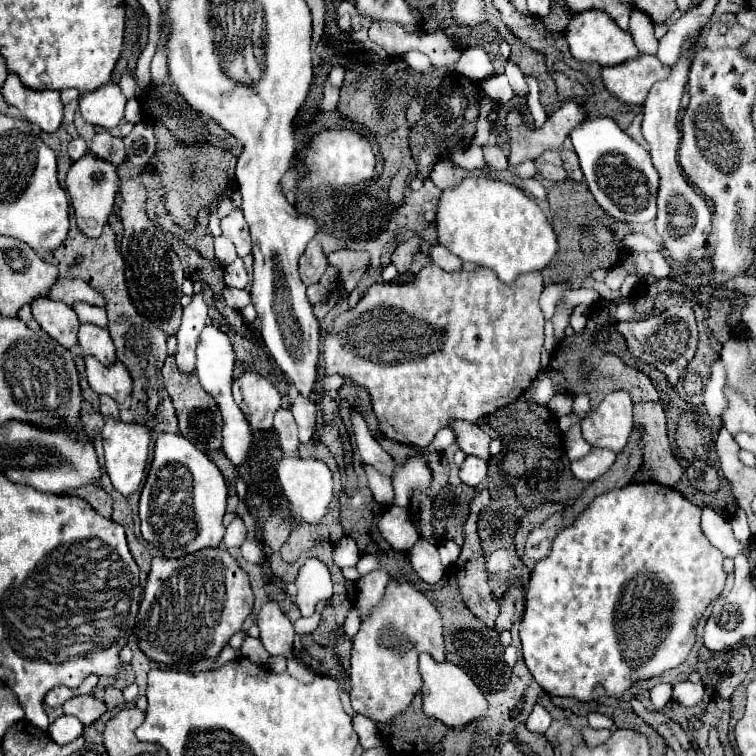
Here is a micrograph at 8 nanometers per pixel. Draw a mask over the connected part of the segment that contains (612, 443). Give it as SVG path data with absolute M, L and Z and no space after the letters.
M611 392L605 400L583 418L583 438L595 448L623 452L633 432L633 400L623 392Z

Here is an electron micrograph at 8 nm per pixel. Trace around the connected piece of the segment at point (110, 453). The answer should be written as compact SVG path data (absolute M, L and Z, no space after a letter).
M113 416L105 418L105 428L103 428L103 448L105 448L105 468L107 474L113 482L113 486L123 494L129 496L133 494L145 474L147 466L147 456L149 456L149 444L151 444L151 430L145 424L137 422L121 422Z

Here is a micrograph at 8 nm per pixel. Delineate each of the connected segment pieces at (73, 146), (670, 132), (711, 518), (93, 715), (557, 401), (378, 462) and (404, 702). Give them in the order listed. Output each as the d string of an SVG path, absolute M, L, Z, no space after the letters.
M73 138L73 140L69 142L69 156L71 156L73 162L79 160L85 152L87 152L87 144L85 144L83 138Z
M691 48L685 50L683 58L673 66L671 78L655 82L651 88L647 102L643 104L643 136L649 142L649 152L655 170L661 176L659 182L659 196L657 196L657 218L655 218L655 228L657 234L663 240L663 246L669 254L669 258L679 266L685 268L691 264L691 258L687 258L693 250L705 246L709 226L711 226L711 210L707 208L707 202L703 196L699 196L693 186L687 182L679 160L677 160L677 148L679 148L679 130L677 130L677 114L679 114L679 104L683 96L683 86L687 82L687 72L689 72L689 54Z
M703 506L703 516L701 516L701 528L709 542L719 548L727 558L735 558L737 552L741 552L741 544L735 540L731 524L721 518L713 508Z
M73 696L63 704L63 712L67 716L79 718L85 726L93 724L105 710L105 704L95 696Z
M559 394L557 398L553 398L549 402L549 410L555 414L555 416L565 416L573 410L573 398L569 394Z
M351 408L351 424L353 424L353 434L357 440L357 450L359 450L361 460L367 464L373 464L375 468L383 470L383 474L391 476L391 470L395 466L393 458L377 444L377 440L373 438L363 414L355 408Z
M391 580L383 606L361 624L351 650L351 706L355 712L369 716L373 722L389 722L403 712L413 696L421 690L417 656L429 652L435 660L445 660L441 618L433 602L419 594L409 582Z

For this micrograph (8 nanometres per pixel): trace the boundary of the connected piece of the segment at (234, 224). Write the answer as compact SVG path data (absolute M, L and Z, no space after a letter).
M233 210L229 216L221 220L221 232L235 244L239 256L251 254L251 236L241 210Z

